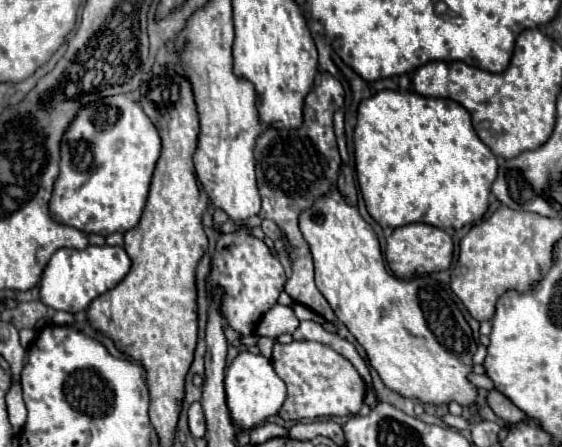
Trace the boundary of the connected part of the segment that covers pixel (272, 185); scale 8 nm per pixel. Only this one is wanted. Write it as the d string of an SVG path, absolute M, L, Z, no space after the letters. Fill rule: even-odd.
M320 72L320 78L316 80L314 88L304 98L302 124L292 130L266 128L258 136L256 150L254 150L258 190L262 196L260 218L274 220L286 238L286 240L275 241L274 248L270 251L273 255L276 252L286 255L292 264L292 274L288 276L284 290L288 292L288 296L294 302L306 304L306 306L310 306L310 310L314 310L326 318L334 318L332 308L314 284L312 254L298 230L298 214L304 208L310 208L312 202L316 200L316 196L326 194L332 188L332 184L336 184L338 168L340 168L340 154L338 154L338 144L336 144L336 136L334 136L332 116L342 104L344 104L342 84L328 72ZM286 244L292 246L290 253L287 253L285 249Z

